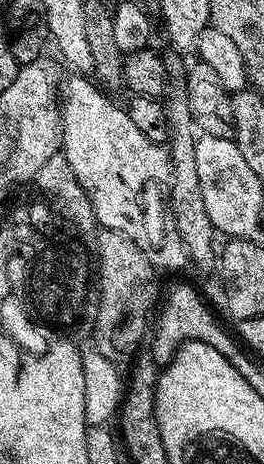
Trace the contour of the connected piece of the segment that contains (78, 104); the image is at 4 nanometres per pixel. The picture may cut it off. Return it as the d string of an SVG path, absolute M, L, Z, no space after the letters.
M70 75L61 82L60 152L68 159L72 171L76 171L76 179L88 199L92 199L101 228L128 235L155 270L182 269L188 265L188 258L168 204L170 154L136 128L122 105L113 105L105 95L86 75Z

